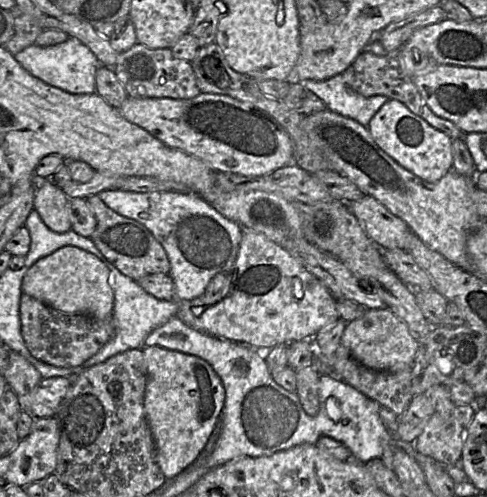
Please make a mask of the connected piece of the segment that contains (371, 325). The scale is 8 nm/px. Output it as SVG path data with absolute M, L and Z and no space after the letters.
M387 307L366 309L361 317L347 322L340 343L363 366L389 372L410 368L419 346L419 341L411 336L407 324Z

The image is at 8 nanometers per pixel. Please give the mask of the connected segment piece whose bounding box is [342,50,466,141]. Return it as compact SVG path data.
M364 50L342 74L346 85L356 93L364 97L382 95L389 99L397 100L403 103L412 113L425 120L433 128L449 136L452 140L460 139L464 141L466 133L449 120L435 115L425 104L418 89L412 82L412 78L409 78L401 71L395 55L377 56Z

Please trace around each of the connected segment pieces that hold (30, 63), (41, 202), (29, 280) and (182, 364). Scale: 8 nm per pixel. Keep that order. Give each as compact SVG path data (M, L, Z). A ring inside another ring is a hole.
M69 37L63 43L48 47L34 44L14 56L30 74L51 86L72 94L96 93L96 72L100 63L93 52L76 38Z
M48 178L37 183L34 210L49 229L64 233L72 227L69 200L62 188Z
M64 246L37 260L25 273L22 293L69 314L84 314L97 319L112 316L114 291L110 271L93 253L76 246Z
M156 345L144 346L142 350L147 367L144 412L154 439L159 468L168 480L190 466L201 454L209 436L220 423L226 398L225 389L212 366L198 356Z

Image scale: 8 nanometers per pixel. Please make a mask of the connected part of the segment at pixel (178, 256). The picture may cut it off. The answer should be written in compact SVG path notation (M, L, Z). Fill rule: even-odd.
M106 190L98 196L116 213L143 224L163 246L179 301L200 297L216 274L232 272L242 240L242 227L220 214L201 196L124 190Z

